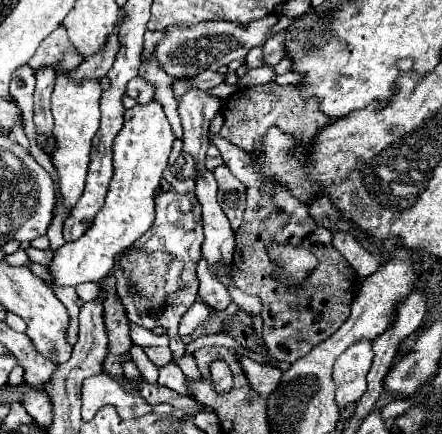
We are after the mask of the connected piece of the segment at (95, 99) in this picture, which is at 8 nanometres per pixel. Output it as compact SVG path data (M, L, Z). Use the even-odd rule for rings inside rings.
M68 73L56 75L56 87L52 93L52 115L54 115L54 137L56 137L56 149L52 153L52 165L58 173L58 193L68 211L74 209L78 203L82 191L84 191L84 179L88 169L88 155L92 149L92 137L98 131L100 125L100 83L94 81L76 81L68 77Z

